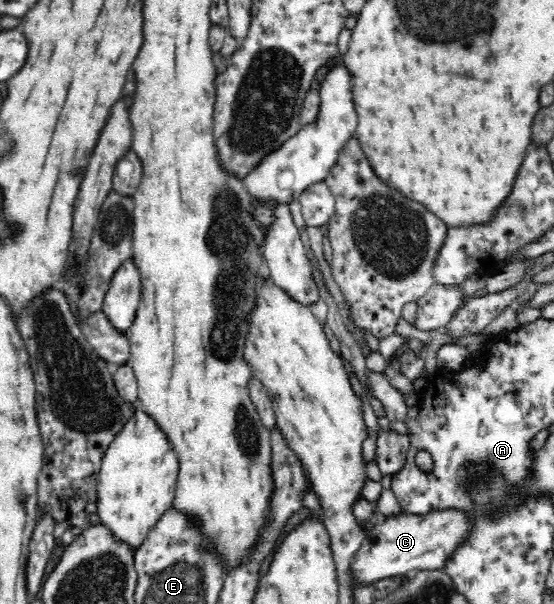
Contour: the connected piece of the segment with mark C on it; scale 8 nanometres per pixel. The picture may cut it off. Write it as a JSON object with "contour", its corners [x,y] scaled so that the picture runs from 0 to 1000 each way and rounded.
{"contour":[[[791,844],[773,851],[740,851],[722,846],[697,853],[686,868],[659,877],[650,907],[630,934],[630,960],[639,972],[666,972],[693,959],[718,957],[751,942],[798,942],[803,924],[821,909],[847,876],[843,851],[825,844]]]}

